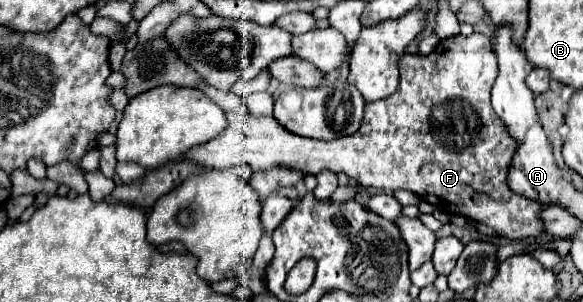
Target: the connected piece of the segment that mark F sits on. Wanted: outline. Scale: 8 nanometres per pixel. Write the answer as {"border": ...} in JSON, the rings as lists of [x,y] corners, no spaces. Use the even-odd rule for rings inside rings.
{"border":[[[472,33],[472,35],[454,35],[454,37],[448,37],[448,39],[442,39],[438,43],[438,47],[434,49],[434,53],[428,55],[428,57],[418,57],[418,55],[408,55],[408,53],[402,55],[400,61],[398,61],[398,69],[400,69],[400,79],[398,79],[396,93],[392,93],[392,95],[388,95],[380,101],[366,103],[362,125],[354,135],[340,137],[340,139],[334,139],[334,141],[318,141],[318,139],[308,139],[308,137],[300,137],[300,135],[294,135],[290,131],[284,131],[284,127],[280,127],[280,123],[276,123],[274,117],[254,117],[254,115],[248,115],[248,113],[230,113],[228,115],[228,127],[216,139],[210,139],[202,145],[192,147],[184,155],[184,159],[192,161],[196,165],[200,163],[200,167],[206,169],[206,171],[208,169],[228,169],[228,167],[236,167],[236,165],[244,165],[244,163],[250,165],[254,171],[264,171],[264,167],[284,165],[284,167],[296,167],[296,169],[300,169],[304,173],[310,173],[310,175],[316,175],[324,169],[330,169],[334,173],[346,173],[350,179],[356,179],[362,187],[382,189],[384,193],[392,193],[396,189],[408,189],[408,191],[416,193],[420,199],[432,203],[436,209],[442,209],[442,211],[448,211],[448,213],[458,213],[458,215],[464,215],[466,219],[472,219],[476,223],[484,223],[484,225],[492,227],[494,231],[498,231],[502,237],[508,237],[508,239],[536,239],[536,237],[542,237],[544,229],[542,229],[542,223],[538,221],[538,213],[540,213],[540,209],[544,209],[544,205],[536,203],[532,199],[524,199],[522,195],[516,195],[506,183],[506,171],[508,171],[508,163],[512,161],[516,141],[508,135],[508,131],[500,123],[500,119],[496,119],[496,113],[492,111],[492,105],[490,105],[490,89],[492,89],[494,79],[498,75],[498,61],[496,61],[496,53],[494,53],[490,37],[482,35],[482,33]]]}

